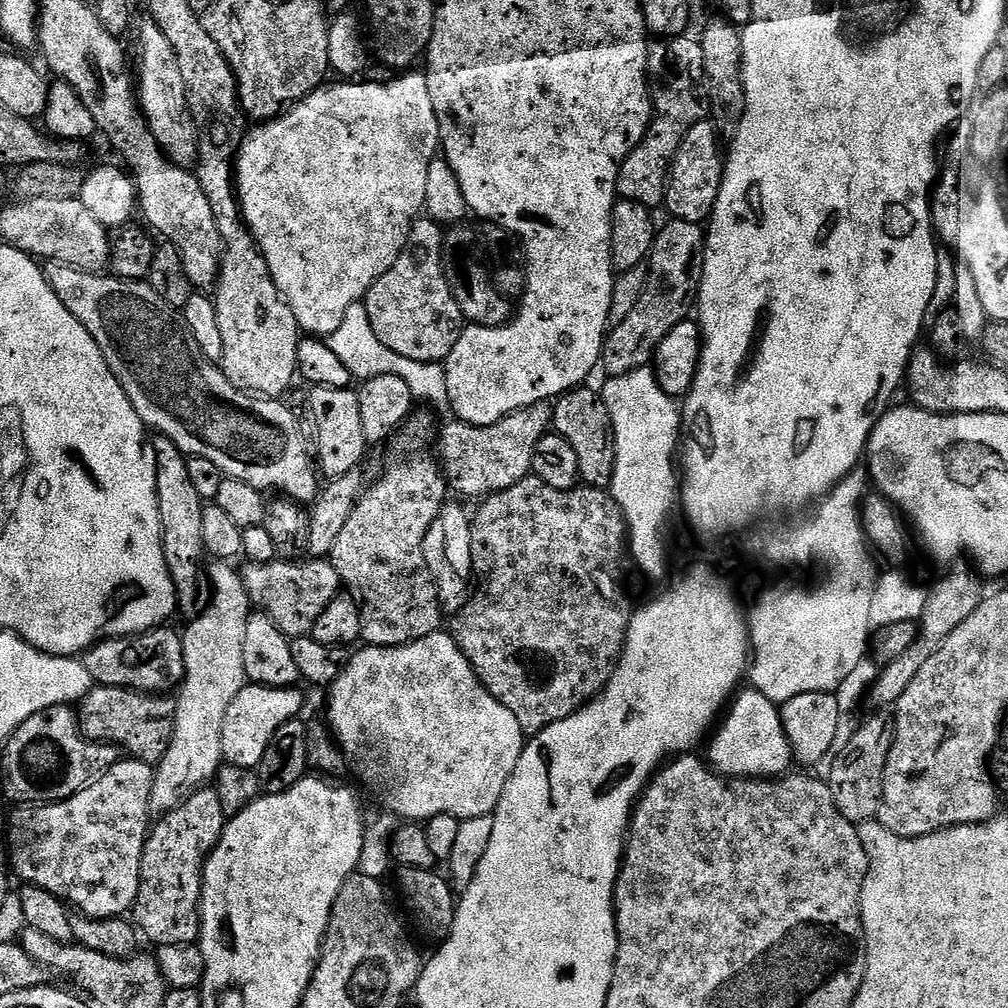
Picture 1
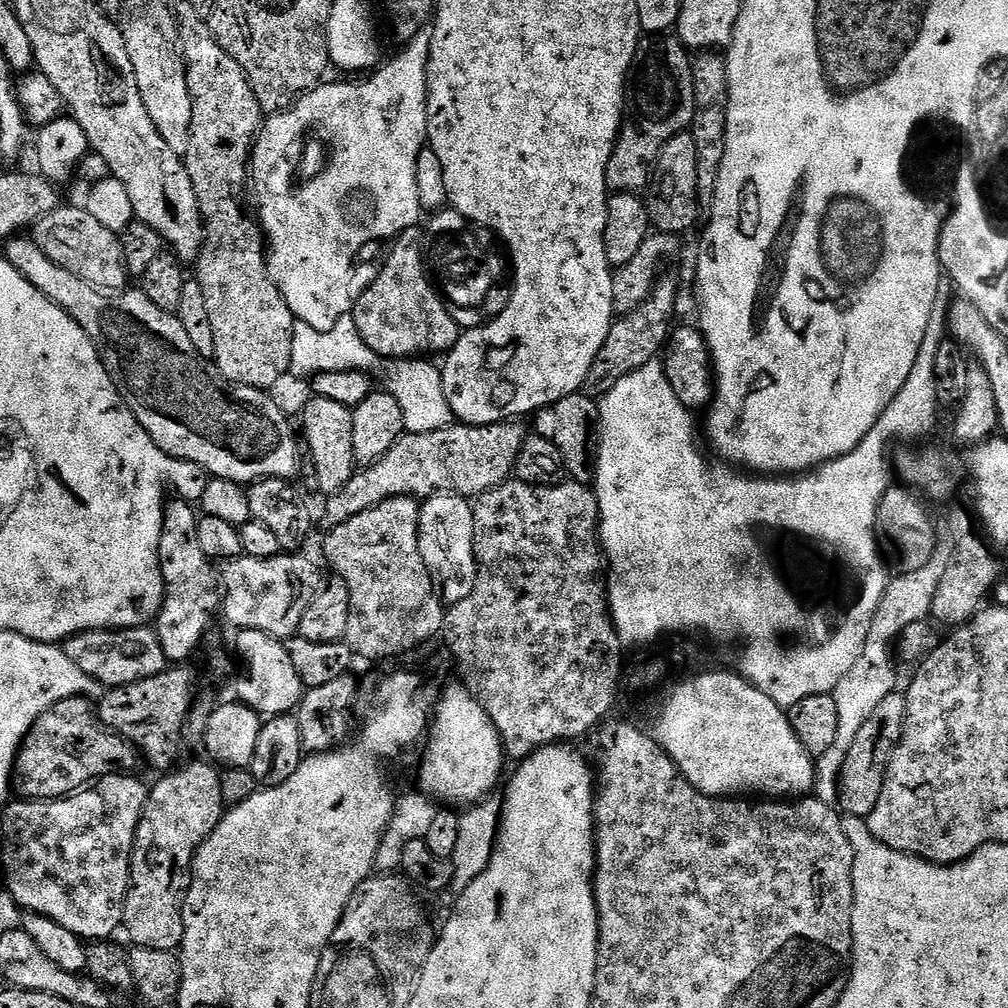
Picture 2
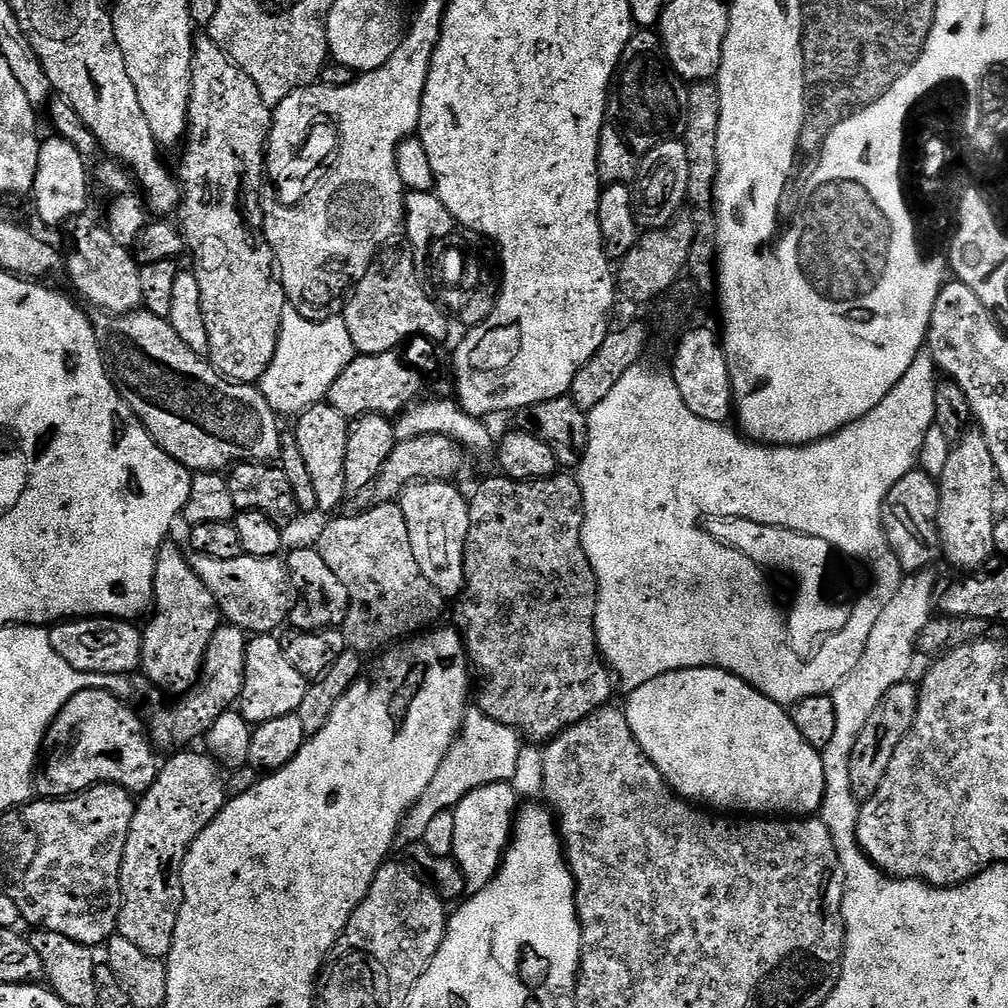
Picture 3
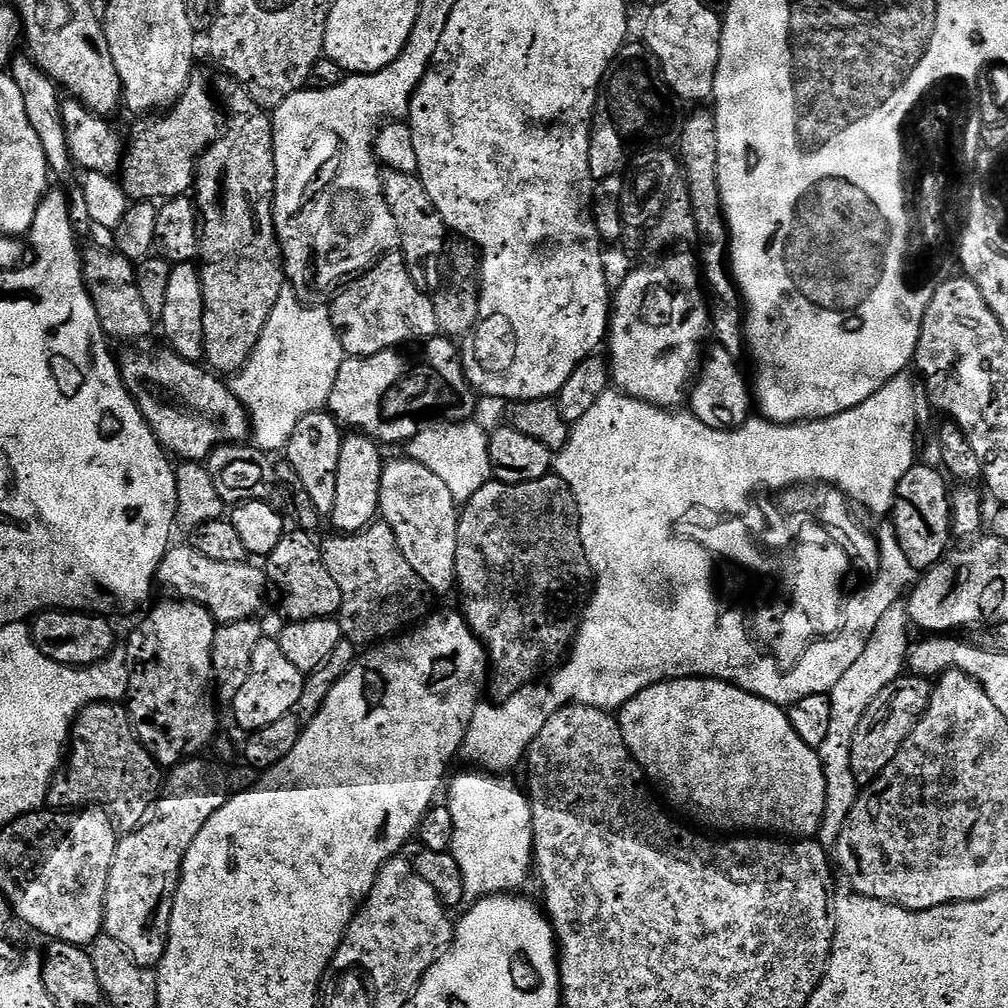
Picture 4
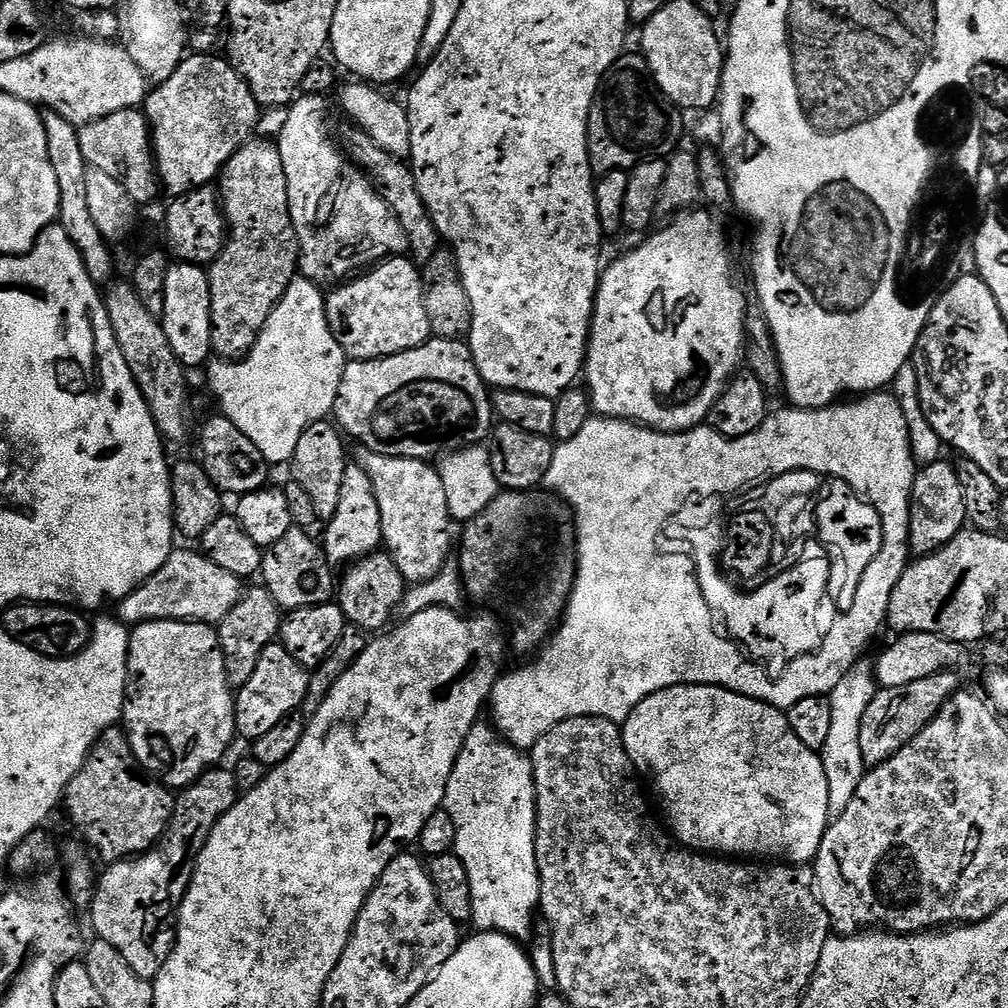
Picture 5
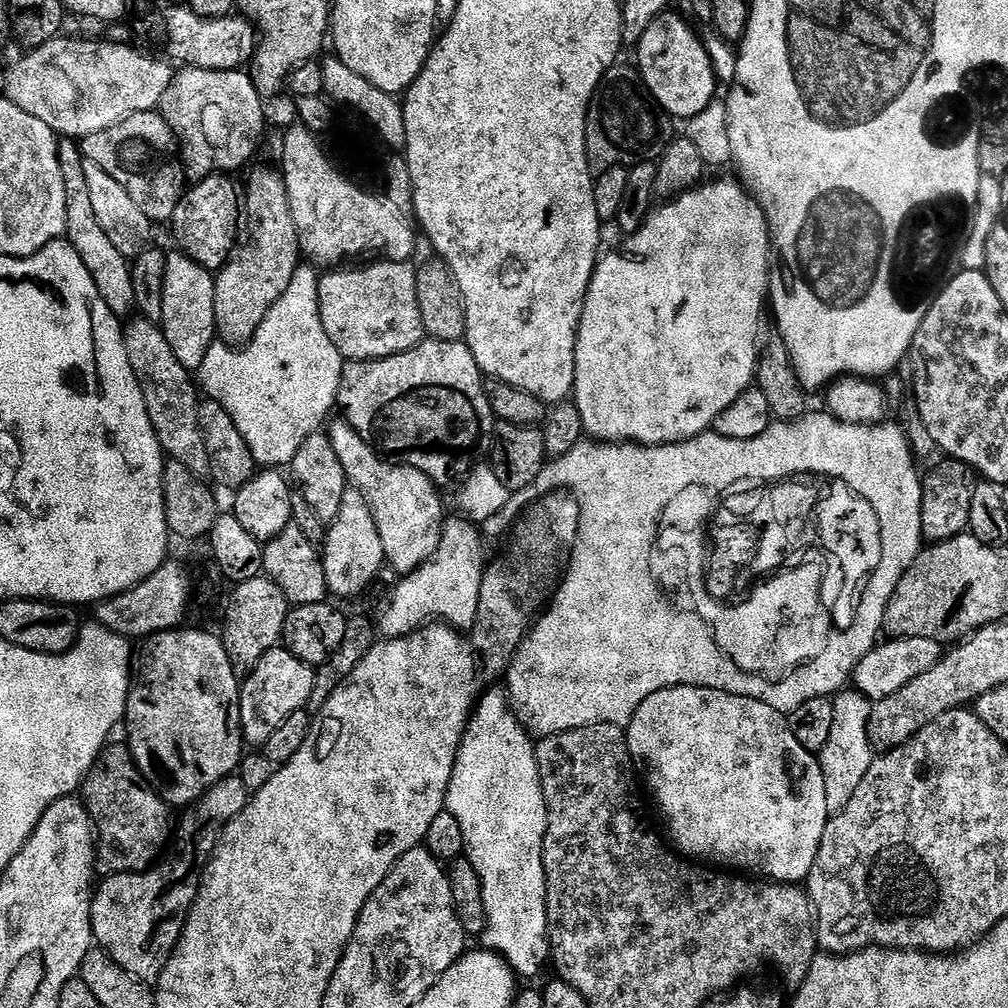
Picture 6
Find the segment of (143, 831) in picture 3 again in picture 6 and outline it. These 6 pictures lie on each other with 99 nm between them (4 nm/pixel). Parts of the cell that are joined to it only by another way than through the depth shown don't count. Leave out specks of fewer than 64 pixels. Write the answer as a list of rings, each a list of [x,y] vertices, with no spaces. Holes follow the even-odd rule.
[[[239,774],[228,776],[191,805],[181,820],[179,817],[174,832],[176,857],[172,860],[172,869],[118,874],[99,881],[92,898],[93,941],[141,984],[152,986],[160,979],[200,893],[200,878],[216,851],[220,833],[235,816],[242,814],[249,799],[250,794],[246,786],[242,786]]]

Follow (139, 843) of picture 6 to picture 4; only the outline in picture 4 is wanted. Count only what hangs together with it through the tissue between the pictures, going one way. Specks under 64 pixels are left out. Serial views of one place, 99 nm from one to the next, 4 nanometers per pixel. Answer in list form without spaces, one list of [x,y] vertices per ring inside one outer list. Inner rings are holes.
[[[101,702],[83,708],[73,723],[66,759],[48,788],[47,807],[52,810],[102,808],[117,829],[127,834],[148,819],[152,805],[161,795],[162,769],[136,737],[127,707],[120,702]]]

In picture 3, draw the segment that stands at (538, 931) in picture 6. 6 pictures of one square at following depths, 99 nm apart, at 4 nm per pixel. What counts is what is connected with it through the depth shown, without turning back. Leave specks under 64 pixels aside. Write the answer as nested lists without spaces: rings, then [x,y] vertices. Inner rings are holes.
[[[511,783],[482,786],[462,798],[454,809],[454,850],[452,856],[464,875],[465,893],[482,890],[496,877],[508,841],[512,838],[518,811],[516,792]]]

